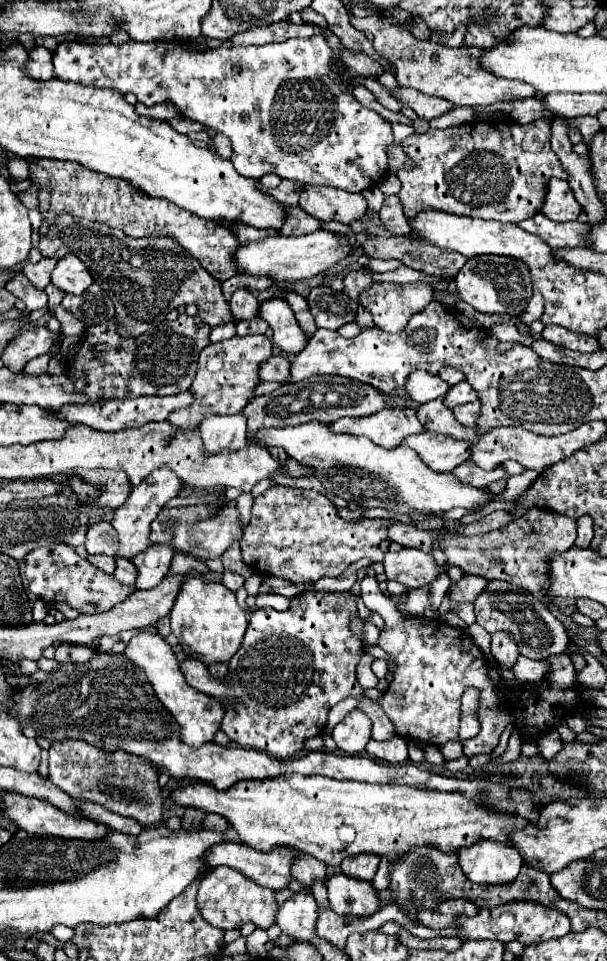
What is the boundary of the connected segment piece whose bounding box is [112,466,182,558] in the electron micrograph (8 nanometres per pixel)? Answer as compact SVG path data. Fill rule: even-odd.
M162 466L162 468L154 470L154 472L150 472L150 476L146 476L142 480L142 484L132 488L130 496L126 498L126 502L114 510L112 526L116 528L118 538L120 538L120 550L118 550L116 558L118 556L130 558L130 556L134 556L134 554L138 554L138 552L142 552L142 550L146 550L150 546L150 542L148 542L150 524L158 516L158 512L166 506L166 502L176 496L180 484L182 484L180 478L168 466Z

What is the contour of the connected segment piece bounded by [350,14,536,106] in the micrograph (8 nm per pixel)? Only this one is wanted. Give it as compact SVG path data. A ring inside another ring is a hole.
M370 14L366 18L350 18L358 30L366 30L374 36L374 50L390 62L390 70L402 88L414 88L422 94L438 96L454 102L456 106L488 106L498 100L516 100L534 96L536 90L530 84L520 84L514 80L496 78L494 74L478 66L478 56L482 54L476 46L448 48L442 44L432 44L426 40L416 40L406 28L394 26L382 14Z

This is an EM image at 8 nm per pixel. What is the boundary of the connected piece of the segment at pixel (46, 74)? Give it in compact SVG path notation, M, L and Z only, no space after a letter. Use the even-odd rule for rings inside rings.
M36 46L30 52L30 60L26 64L26 72L30 78L38 80L50 80L54 78L54 66L52 66L52 50L44 46Z

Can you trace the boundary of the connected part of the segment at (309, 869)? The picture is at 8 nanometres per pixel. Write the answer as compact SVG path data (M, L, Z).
M294 850L294 852L298 854L298 862L294 862L294 866L292 866L294 878L298 878L304 886L312 886L312 878L326 880L326 864L324 862L318 862L310 854L300 854L298 850Z

